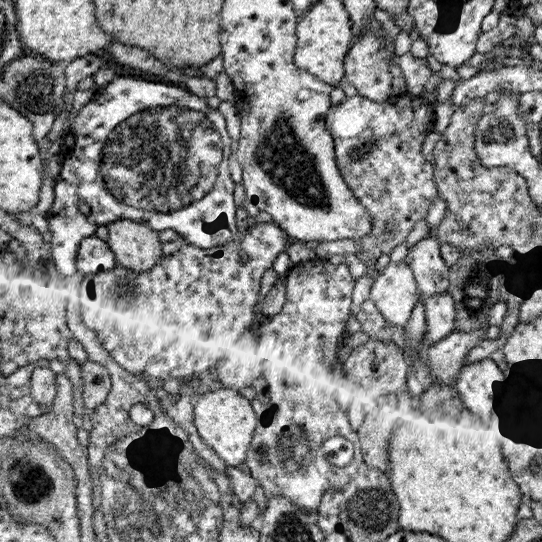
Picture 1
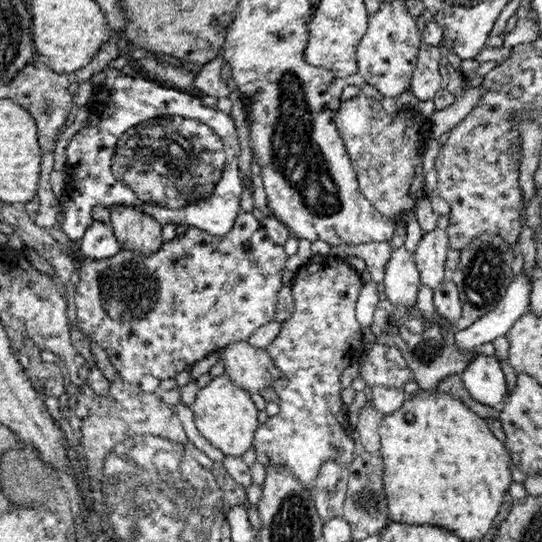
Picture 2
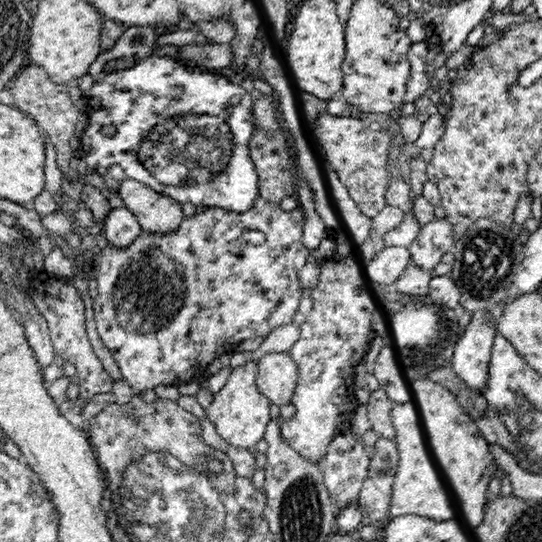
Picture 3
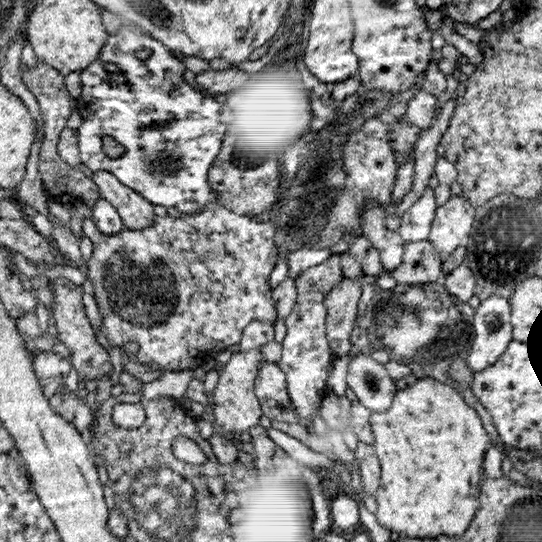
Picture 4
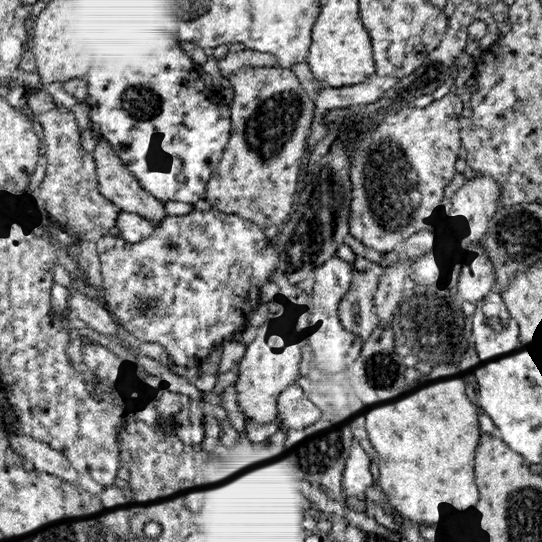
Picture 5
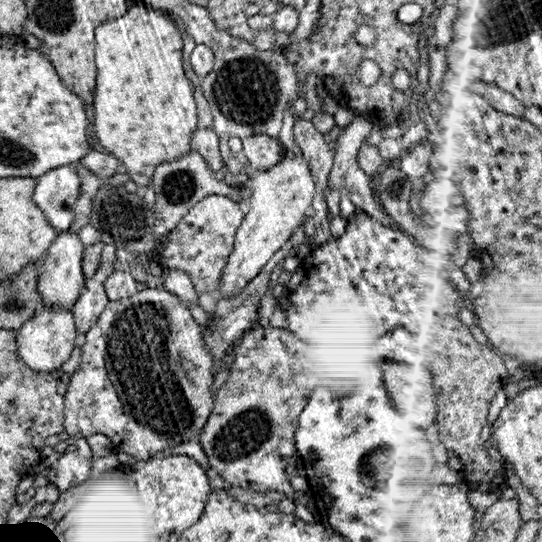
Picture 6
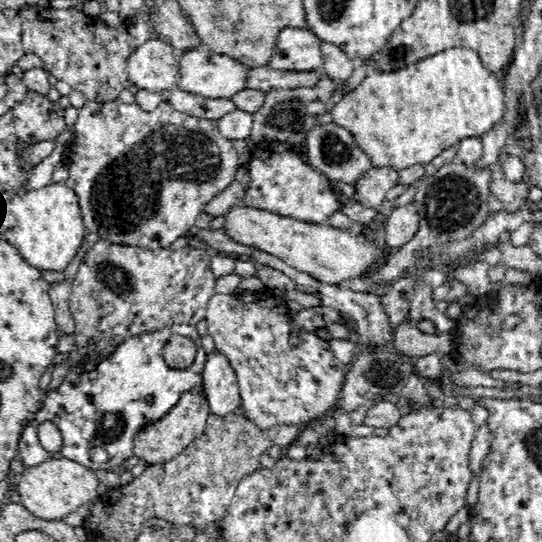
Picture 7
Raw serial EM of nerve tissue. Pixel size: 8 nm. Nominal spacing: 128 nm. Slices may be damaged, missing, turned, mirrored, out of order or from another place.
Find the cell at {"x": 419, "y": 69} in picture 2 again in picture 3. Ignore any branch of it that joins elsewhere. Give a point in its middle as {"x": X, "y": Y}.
{"x": 418, "y": 82}

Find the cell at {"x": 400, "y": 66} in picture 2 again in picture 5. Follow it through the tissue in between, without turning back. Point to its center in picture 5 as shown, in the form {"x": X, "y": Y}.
{"x": 404, "y": 27}

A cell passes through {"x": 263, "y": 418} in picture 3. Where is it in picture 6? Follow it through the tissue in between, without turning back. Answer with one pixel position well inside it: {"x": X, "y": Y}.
{"x": 279, "y": 200}

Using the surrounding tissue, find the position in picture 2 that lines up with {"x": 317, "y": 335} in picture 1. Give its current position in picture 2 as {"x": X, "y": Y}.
{"x": 328, "y": 332}

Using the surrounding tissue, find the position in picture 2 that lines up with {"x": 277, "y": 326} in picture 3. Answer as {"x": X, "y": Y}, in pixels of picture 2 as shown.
{"x": 262, "y": 329}

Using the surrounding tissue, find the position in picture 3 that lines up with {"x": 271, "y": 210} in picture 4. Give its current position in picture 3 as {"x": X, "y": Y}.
{"x": 299, "y": 200}

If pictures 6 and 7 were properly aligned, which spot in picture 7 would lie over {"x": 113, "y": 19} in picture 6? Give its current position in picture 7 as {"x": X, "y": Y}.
{"x": 490, "y": 57}

